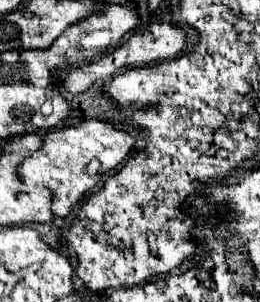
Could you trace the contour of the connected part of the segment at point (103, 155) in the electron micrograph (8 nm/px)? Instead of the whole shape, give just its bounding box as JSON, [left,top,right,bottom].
[19,120,133,216]

